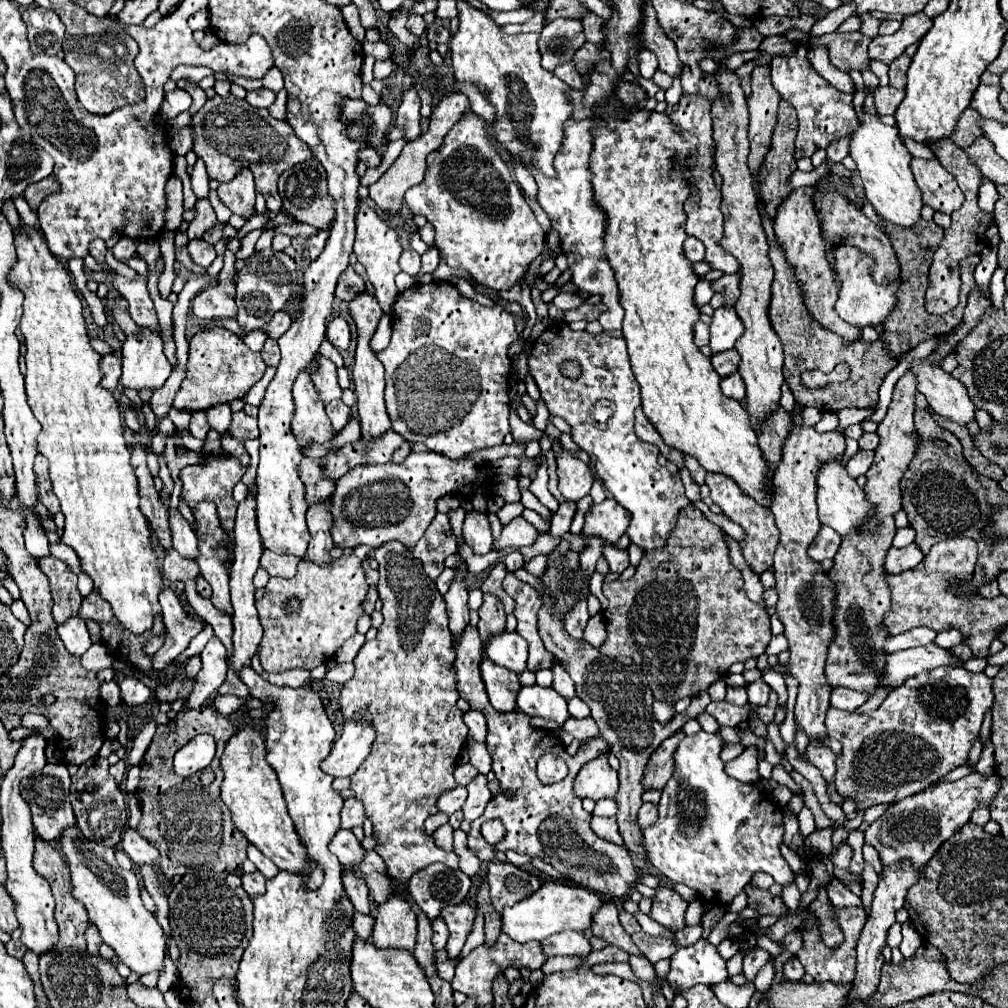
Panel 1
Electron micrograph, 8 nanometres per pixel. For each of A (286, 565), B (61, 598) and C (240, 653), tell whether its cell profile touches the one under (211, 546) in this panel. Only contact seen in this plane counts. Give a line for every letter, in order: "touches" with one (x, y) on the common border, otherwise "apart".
A: apart
B: apart
C: touches (230, 595)

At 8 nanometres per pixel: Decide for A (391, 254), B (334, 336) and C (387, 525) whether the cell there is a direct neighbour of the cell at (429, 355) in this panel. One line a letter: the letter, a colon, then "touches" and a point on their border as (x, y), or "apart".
A: touches (394, 302)
B: apart
C: touches (447, 455)

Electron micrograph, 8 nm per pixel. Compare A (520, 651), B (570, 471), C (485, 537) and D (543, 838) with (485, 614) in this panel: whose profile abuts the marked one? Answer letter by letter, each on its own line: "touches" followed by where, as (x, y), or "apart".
A: touches (493, 636)
B: apart
C: apart
D: touches (479, 637)

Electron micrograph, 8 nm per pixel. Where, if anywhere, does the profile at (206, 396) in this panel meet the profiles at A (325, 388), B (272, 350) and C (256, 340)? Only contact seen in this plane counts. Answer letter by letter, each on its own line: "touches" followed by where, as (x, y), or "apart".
A: apart
B: touches (262, 359)
C: touches (247, 347)

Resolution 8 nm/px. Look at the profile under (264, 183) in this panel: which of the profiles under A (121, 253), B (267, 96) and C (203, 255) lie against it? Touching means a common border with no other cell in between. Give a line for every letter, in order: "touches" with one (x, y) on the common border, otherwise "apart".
A: apart
B: touches (254, 106)
C: apart

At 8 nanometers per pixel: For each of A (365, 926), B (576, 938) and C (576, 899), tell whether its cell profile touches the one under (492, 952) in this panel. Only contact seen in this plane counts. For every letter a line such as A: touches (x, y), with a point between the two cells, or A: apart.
A: apart
B: touches (543, 950)
C: touches (517, 941)

